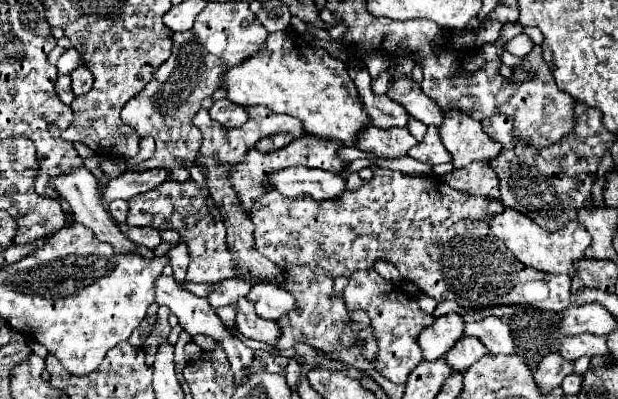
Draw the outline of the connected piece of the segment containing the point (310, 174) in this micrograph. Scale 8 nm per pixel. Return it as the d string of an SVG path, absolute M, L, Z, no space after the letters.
M289 166L277 170L269 176L271 190L293 198L307 194L315 200L335 200L345 192L345 178L327 170L307 168L307 166Z

